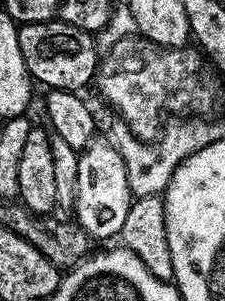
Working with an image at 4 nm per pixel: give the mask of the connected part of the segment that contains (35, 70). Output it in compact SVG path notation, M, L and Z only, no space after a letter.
M56 19L19 25L19 42L27 72L38 84L40 81L41 84L47 85L48 90L83 91L90 81L92 84L96 80L101 53L98 53L100 50L92 34L77 27L69 27L69 23Z

